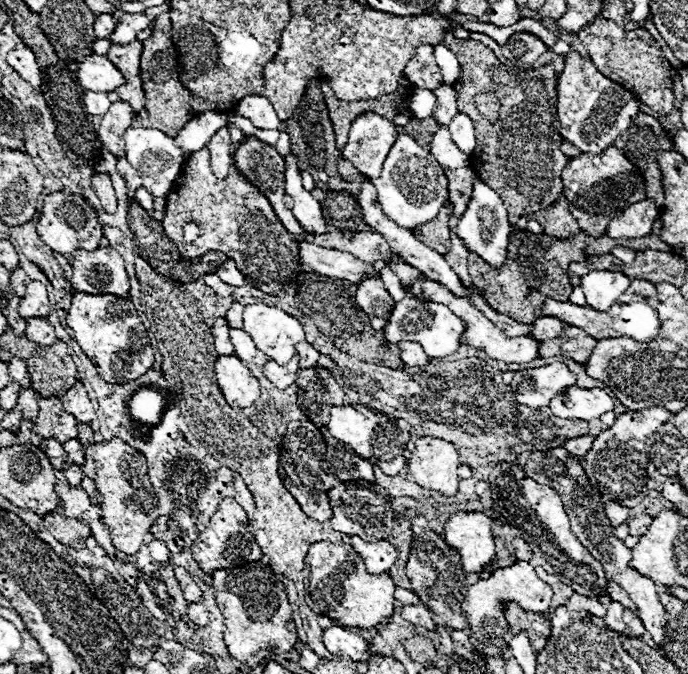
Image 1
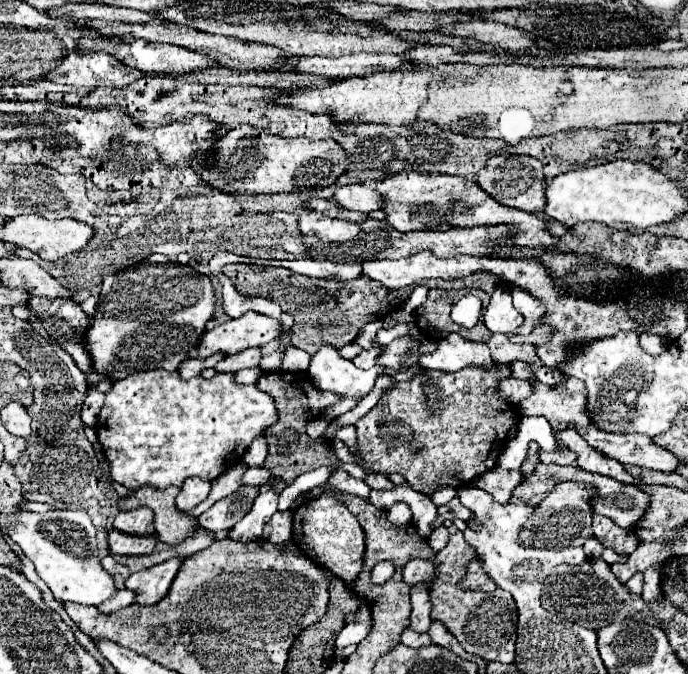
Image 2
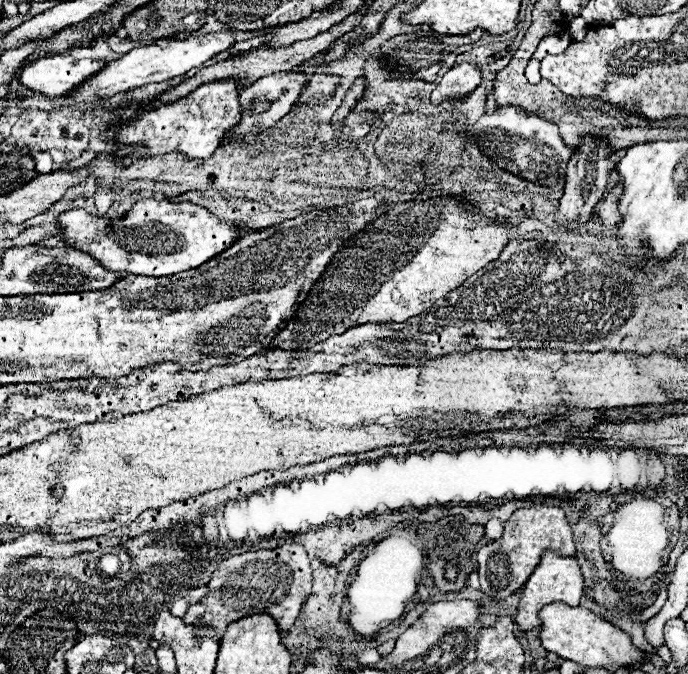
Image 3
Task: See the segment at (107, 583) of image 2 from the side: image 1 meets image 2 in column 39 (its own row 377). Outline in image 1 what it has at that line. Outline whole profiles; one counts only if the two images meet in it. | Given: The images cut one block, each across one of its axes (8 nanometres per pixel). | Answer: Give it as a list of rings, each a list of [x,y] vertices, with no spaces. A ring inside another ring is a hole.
[[[554,362],[542,368],[516,372],[510,388],[518,402],[530,408],[542,408],[548,406],[558,392],[572,386],[574,382],[574,374],[562,362]]]

